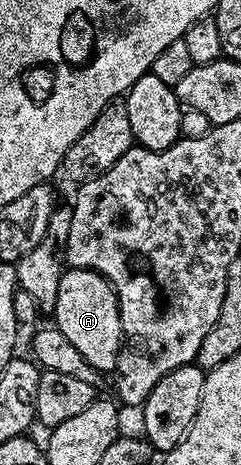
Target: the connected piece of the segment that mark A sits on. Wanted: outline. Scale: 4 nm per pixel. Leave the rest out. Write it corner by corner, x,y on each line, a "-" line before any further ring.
66,267
61,273
59,298
53,307
51,319
63,337
79,350
97,373
112,373
116,369
123,339
117,291
98,272
92,272
89,268

